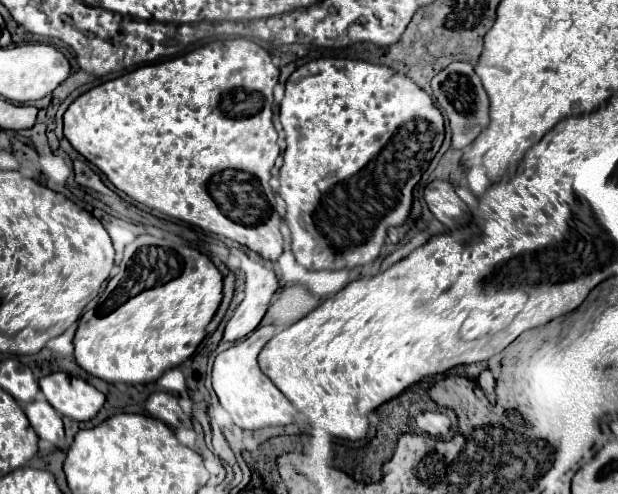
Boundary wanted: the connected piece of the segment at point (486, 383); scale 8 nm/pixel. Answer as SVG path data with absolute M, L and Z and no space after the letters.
M484 370L479 375L477 382L484 389L486 395L488 395L488 400L490 401L490 403L493 405L496 404L496 394L494 391L495 378L493 374L491 374L490 371Z

